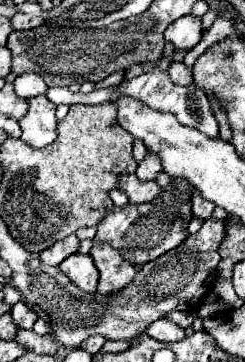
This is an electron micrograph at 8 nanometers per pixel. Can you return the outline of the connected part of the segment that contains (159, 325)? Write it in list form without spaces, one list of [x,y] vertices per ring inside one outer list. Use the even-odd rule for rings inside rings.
[[[161,318],[161,320],[153,322],[147,328],[147,334],[161,342],[177,342],[177,340],[185,338],[185,330],[181,326],[177,326],[175,322],[171,322],[169,318]]]

